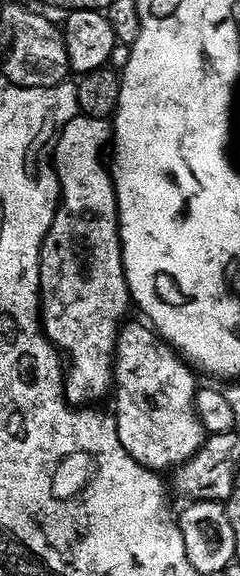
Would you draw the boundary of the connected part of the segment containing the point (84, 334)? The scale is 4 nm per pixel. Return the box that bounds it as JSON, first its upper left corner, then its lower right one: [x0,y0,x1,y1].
[38,112,132,404]

